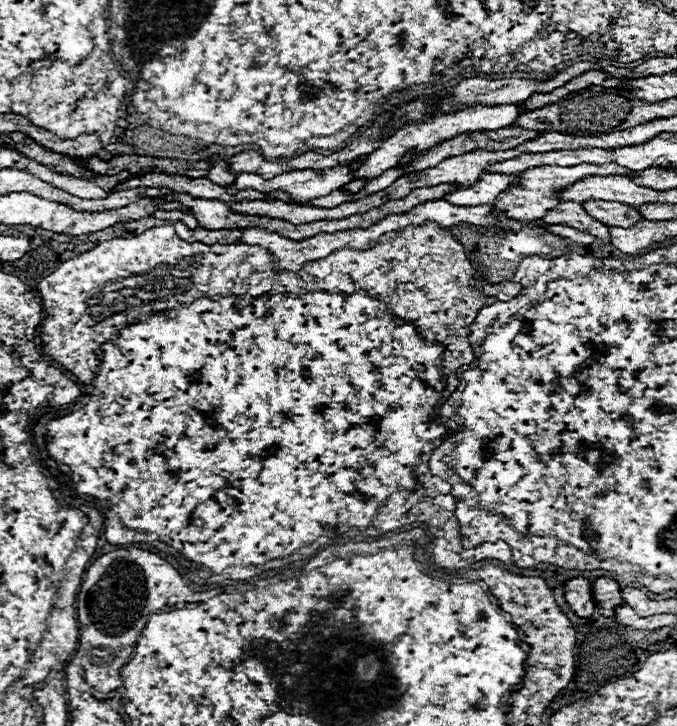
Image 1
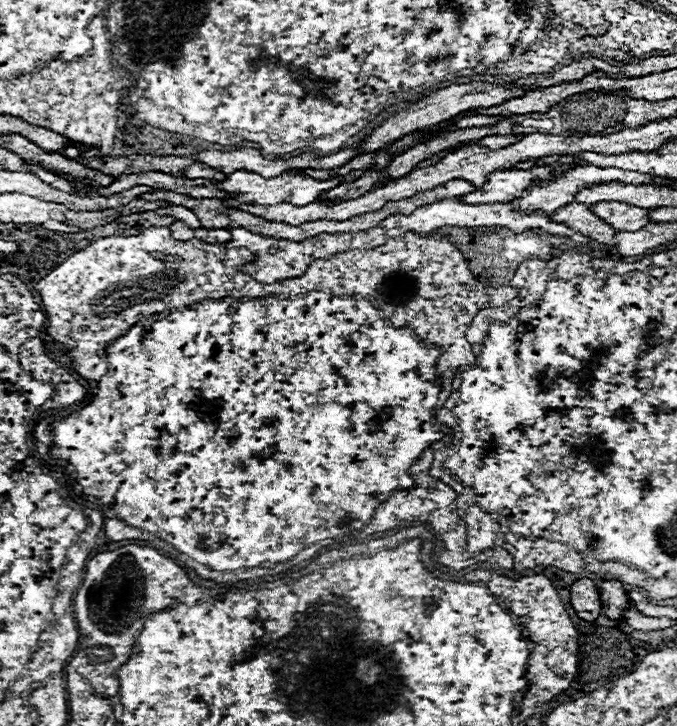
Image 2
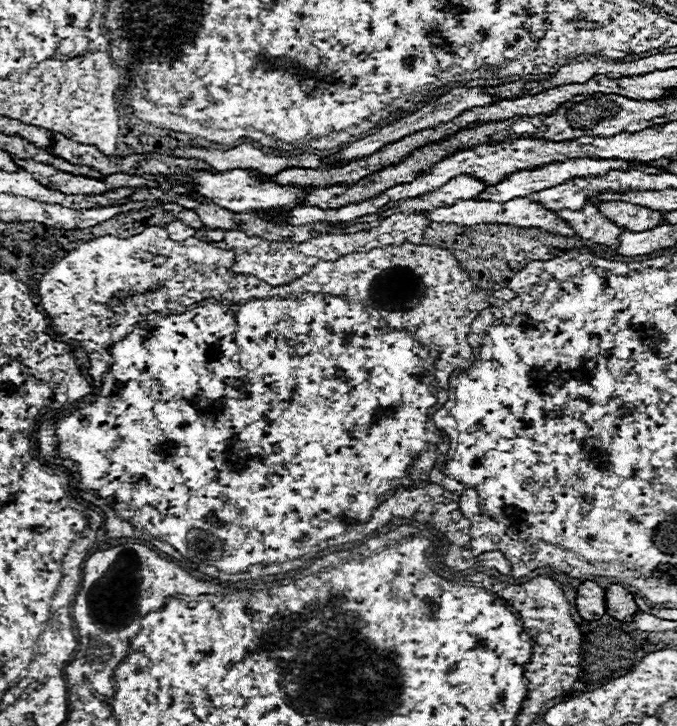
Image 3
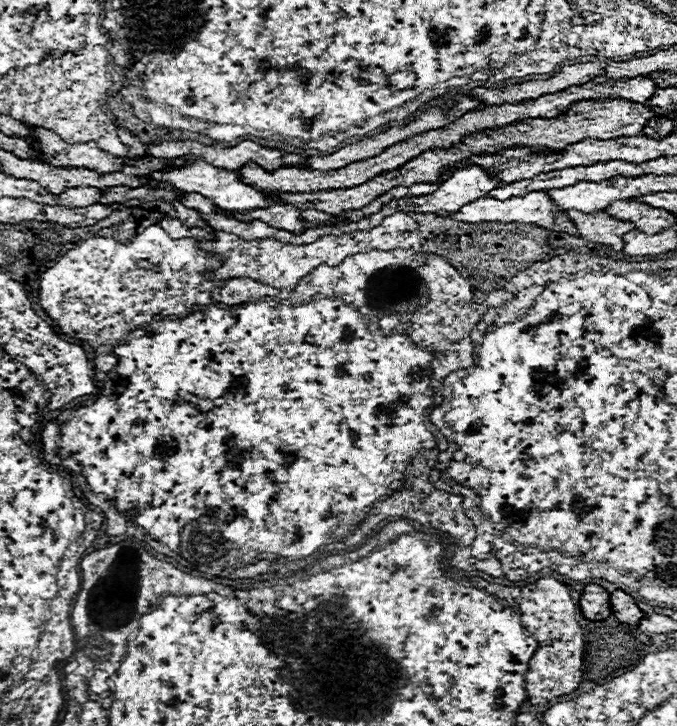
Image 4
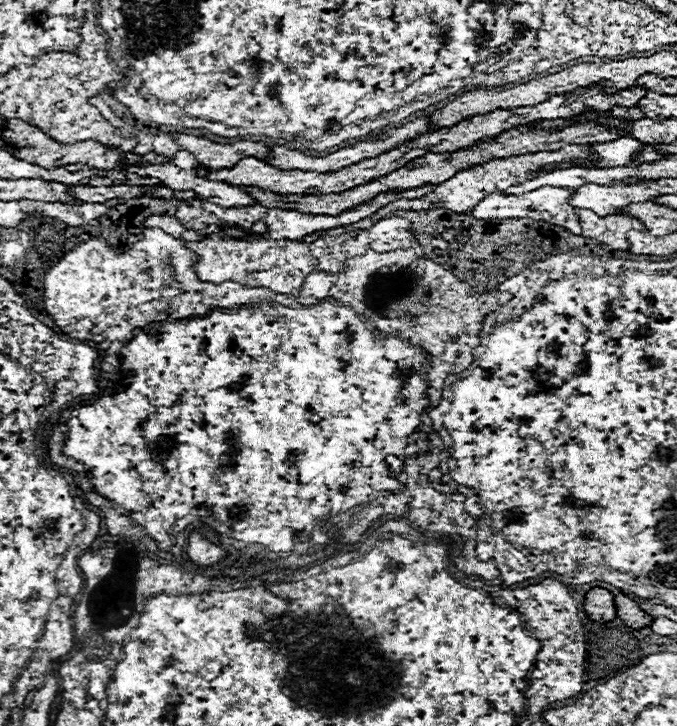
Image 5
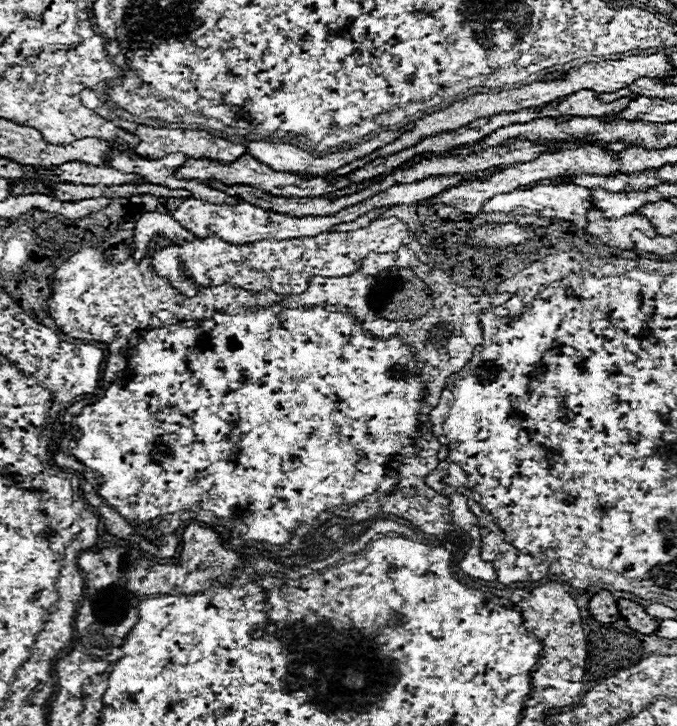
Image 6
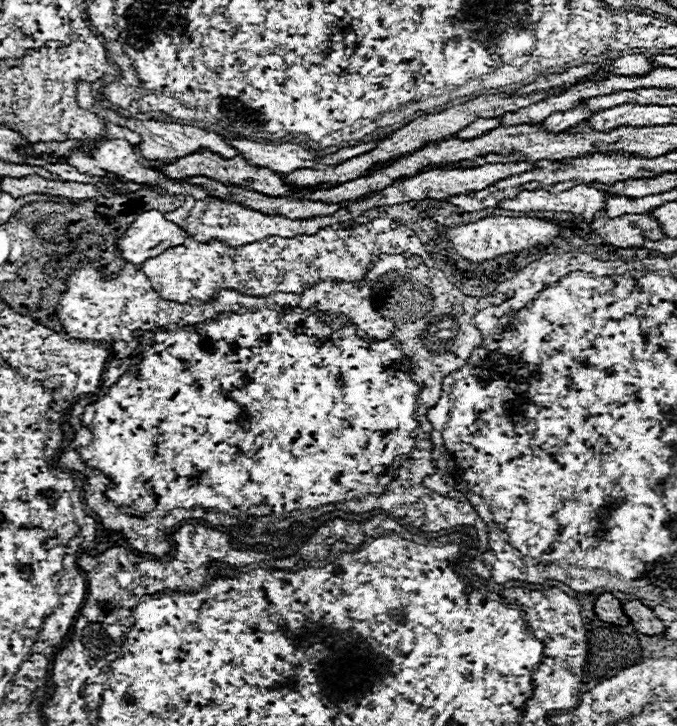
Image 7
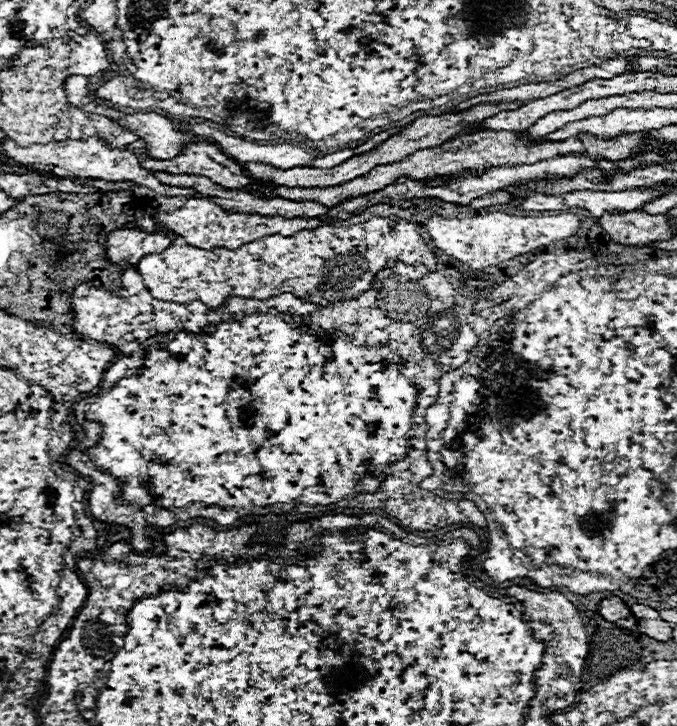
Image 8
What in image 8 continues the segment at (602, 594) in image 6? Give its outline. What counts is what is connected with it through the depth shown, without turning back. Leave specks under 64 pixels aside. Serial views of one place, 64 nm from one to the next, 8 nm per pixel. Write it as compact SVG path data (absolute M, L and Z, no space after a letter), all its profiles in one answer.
M616 596L606 598L606 600L602 600L602 602L600 602L600 614L602 614L602 618L604 618L604 620L614 622L616 626L626 628L626 630L636 628L636 624L638 624L638 622L636 622L636 618L632 616L630 608L628 608L620 598L616 598Z

